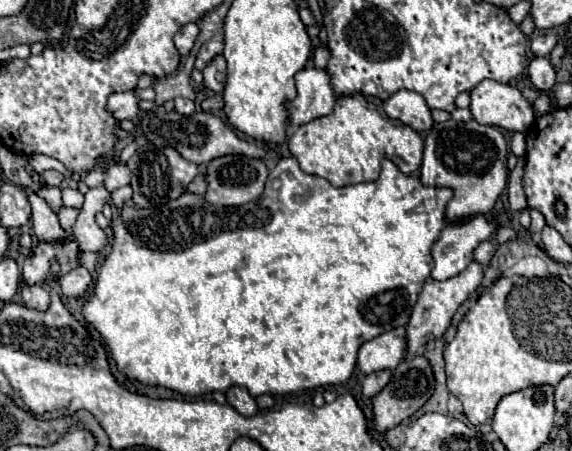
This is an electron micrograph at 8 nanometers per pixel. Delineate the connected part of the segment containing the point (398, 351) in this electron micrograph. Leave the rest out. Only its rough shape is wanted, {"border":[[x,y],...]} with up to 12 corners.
{"border":[[405,328],[359,348],[363,374],[393,370],[405,356]]}

